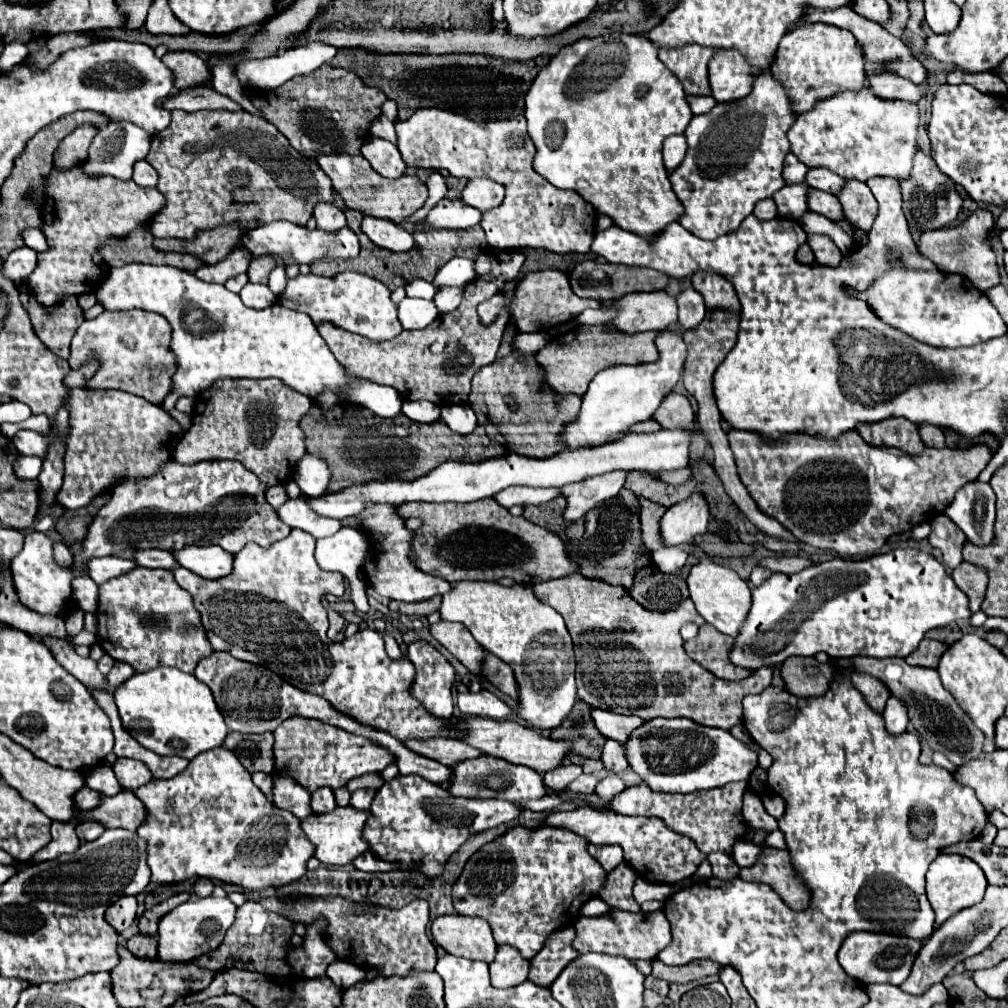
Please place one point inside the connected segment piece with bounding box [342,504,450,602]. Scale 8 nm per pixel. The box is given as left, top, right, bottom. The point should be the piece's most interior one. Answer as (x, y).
(388, 569)

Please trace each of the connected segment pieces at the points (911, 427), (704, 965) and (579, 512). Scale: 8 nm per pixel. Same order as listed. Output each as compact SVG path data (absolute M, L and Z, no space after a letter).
M888 418L880 422L862 422L856 432L868 442L876 446L896 446L906 454L918 454L924 450L924 442L918 434L918 426L906 418Z
M660 960L652 962L652 976L662 978L666 982L676 982L676 984L688 984L692 980L716 974L720 970L720 964L708 962L708 960L696 960L684 966L668 966Z
M612 472L600 478L588 478L588 482L564 486L562 496L568 498L568 508L564 512L564 518L570 522L578 520L580 516L584 516L586 510L596 506L598 502L616 496L624 484L624 478L626 478L624 472Z

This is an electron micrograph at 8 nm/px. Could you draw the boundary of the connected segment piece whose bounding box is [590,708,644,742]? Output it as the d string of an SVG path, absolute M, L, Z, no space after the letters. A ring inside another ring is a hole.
M590 708L594 726L600 730L602 736L616 740L616 742L626 742L628 734L638 728L640 724L644 724L642 718L636 716L622 716L616 712L608 712L608 710L600 710L600 708Z

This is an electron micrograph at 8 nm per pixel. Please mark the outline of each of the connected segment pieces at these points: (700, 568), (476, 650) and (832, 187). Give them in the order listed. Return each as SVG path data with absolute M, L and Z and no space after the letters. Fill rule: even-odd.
M710 560L698 562L690 570L686 582L688 582L690 598L696 604L696 610L700 612L700 616L704 616L706 622L712 624L716 630L736 638L740 634L740 628L746 622L746 616L752 606L752 590L748 586L748 582L742 580L732 568L726 568L722 564L710 562Z
M440 620L438 624L430 625L430 632L446 650L450 650L464 666L468 666L470 672L480 674L480 662L484 658L484 650L472 638L472 634L466 630L464 624Z
M810 168L806 182L812 188L818 188L818 190L824 190L824 192L830 192L830 194L836 194L844 186L844 180L828 168Z

